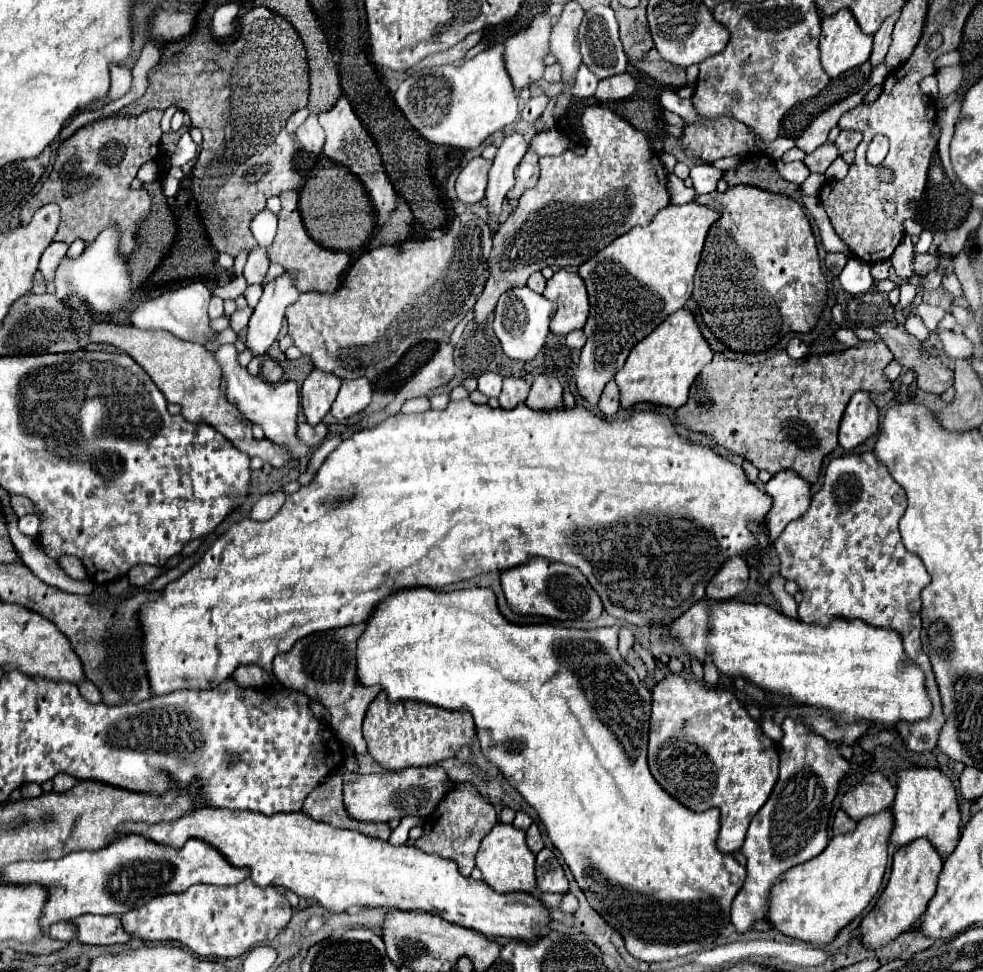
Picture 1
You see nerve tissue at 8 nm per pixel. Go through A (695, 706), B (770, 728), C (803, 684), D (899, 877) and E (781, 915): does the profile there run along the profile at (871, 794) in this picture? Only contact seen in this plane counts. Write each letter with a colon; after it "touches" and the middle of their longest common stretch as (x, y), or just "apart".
A: apart
B: apart
C: apart
D: apart
E: touches (873, 814)

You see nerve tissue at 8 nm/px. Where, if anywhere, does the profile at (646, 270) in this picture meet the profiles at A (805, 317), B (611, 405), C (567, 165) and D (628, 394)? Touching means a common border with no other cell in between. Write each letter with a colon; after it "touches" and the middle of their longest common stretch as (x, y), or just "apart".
A: touches (704, 240)
B: touches (603, 389)
C: touches (623, 234)
D: touches (643, 339)

